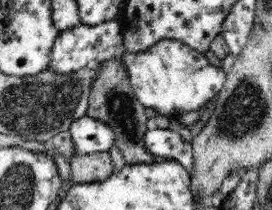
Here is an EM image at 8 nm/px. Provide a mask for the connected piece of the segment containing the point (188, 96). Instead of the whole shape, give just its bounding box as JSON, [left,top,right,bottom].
[122,40,227,117]

